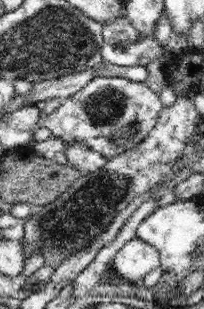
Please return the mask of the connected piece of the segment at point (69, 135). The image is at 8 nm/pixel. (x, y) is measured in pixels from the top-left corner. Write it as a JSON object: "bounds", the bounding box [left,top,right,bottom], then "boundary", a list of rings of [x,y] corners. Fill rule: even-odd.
{"bounds":[35,76,162,160],"boundary":[[[95,76],[75,95],[64,99],[53,113],[39,115],[35,131],[47,127],[53,137],[60,137],[65,143],[83,142],[110,160],[141,143],[156,126],[162,108],[158,93],[146,81]]]}

